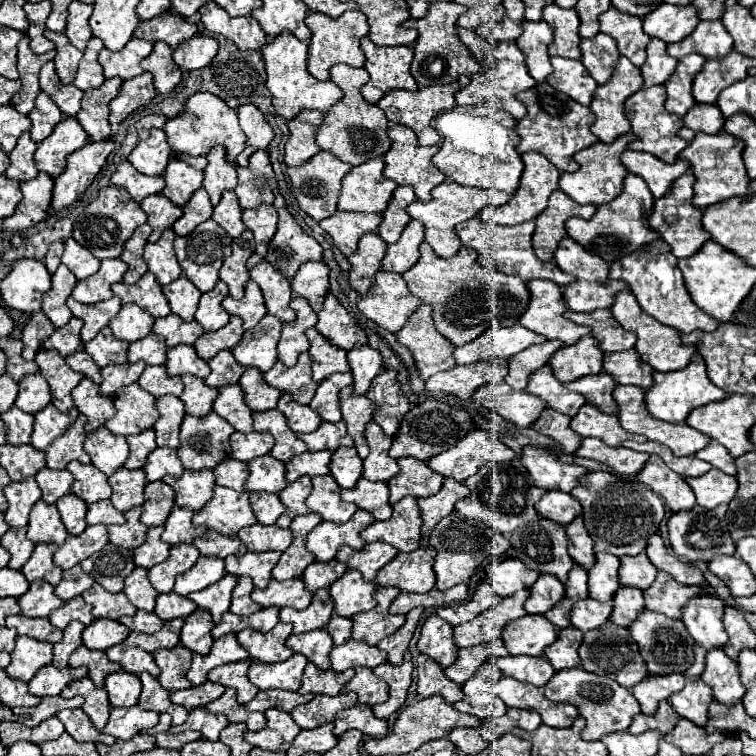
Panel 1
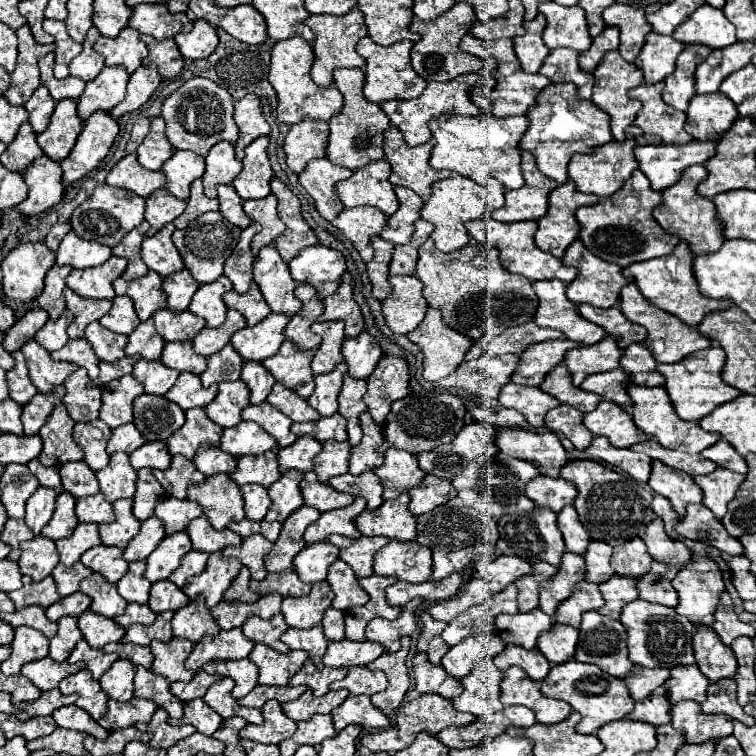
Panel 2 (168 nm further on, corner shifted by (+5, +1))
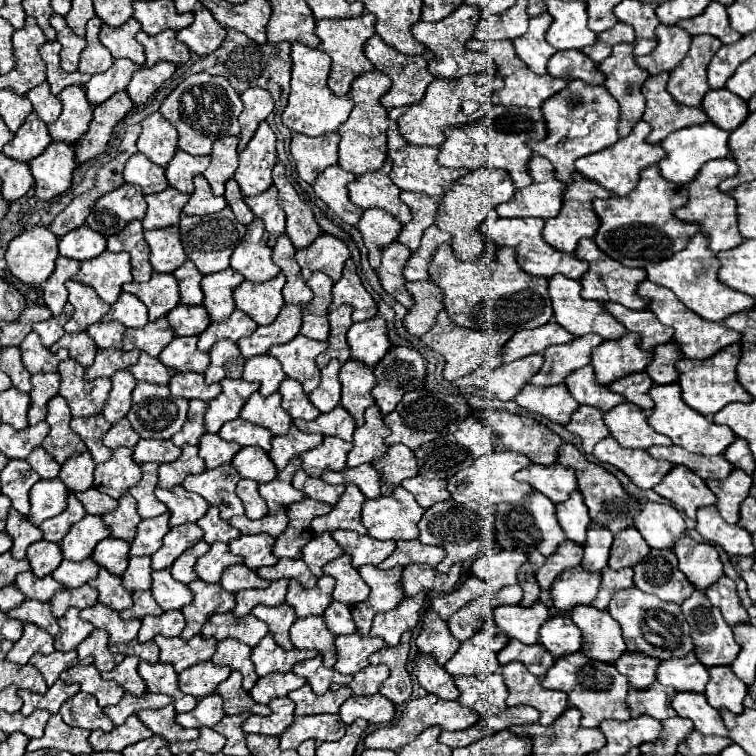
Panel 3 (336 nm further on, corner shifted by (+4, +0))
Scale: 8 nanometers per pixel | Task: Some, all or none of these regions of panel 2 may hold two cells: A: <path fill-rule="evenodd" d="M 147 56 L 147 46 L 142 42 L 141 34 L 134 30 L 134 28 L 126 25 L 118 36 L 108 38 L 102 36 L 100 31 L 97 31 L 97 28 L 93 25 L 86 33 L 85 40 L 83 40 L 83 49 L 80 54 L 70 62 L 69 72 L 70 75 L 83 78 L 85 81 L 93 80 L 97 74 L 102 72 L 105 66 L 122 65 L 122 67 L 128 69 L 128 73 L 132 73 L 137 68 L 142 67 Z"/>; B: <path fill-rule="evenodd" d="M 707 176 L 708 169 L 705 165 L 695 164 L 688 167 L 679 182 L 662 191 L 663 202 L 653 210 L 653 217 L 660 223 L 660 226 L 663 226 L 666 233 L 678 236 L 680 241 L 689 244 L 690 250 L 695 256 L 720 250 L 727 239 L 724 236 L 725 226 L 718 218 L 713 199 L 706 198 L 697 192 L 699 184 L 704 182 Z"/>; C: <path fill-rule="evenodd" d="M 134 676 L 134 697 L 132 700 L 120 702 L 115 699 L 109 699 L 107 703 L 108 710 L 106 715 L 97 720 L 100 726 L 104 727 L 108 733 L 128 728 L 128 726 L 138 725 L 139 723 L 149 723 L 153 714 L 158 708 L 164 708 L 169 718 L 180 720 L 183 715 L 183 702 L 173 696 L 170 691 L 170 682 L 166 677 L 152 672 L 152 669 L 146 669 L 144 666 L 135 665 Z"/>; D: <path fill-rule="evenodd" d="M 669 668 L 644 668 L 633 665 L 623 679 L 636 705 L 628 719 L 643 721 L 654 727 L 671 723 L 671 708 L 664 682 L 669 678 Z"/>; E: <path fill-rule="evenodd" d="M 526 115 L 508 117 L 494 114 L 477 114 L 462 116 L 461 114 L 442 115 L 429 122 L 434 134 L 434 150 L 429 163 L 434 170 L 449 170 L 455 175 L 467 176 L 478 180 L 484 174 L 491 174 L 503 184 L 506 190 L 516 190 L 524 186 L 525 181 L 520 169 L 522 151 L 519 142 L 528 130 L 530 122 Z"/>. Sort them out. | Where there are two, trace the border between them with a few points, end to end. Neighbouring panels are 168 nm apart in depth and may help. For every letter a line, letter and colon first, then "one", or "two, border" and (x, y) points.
A: two, border (100, 34), (92, 47), (103, 56), (105, 65)
B: one
C: two, border (134, 697), (150, 697), (159, 707)
D: two, border (662, 685), (658, 685), (647, 696), (636, 702)
E: one

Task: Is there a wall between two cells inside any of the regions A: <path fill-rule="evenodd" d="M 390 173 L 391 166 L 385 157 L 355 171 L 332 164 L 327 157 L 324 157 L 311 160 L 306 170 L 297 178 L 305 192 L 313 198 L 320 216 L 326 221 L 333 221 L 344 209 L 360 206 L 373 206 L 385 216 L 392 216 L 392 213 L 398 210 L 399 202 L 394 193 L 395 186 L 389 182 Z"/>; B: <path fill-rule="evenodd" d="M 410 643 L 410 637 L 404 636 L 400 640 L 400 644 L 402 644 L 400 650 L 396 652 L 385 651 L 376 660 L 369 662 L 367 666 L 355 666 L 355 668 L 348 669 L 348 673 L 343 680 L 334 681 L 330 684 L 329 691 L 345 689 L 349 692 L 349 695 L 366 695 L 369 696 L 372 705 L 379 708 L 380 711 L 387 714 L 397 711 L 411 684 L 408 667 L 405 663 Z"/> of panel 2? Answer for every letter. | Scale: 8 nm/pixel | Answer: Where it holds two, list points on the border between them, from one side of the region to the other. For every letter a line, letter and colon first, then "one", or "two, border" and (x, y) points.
A: two, border (353, 171), (349, 177), (341, 180), (335, 186), (336, 194), (345, 208)
B: two, border (366, 667), (380, 670), (386, 679), (385, 688), (369, 696)

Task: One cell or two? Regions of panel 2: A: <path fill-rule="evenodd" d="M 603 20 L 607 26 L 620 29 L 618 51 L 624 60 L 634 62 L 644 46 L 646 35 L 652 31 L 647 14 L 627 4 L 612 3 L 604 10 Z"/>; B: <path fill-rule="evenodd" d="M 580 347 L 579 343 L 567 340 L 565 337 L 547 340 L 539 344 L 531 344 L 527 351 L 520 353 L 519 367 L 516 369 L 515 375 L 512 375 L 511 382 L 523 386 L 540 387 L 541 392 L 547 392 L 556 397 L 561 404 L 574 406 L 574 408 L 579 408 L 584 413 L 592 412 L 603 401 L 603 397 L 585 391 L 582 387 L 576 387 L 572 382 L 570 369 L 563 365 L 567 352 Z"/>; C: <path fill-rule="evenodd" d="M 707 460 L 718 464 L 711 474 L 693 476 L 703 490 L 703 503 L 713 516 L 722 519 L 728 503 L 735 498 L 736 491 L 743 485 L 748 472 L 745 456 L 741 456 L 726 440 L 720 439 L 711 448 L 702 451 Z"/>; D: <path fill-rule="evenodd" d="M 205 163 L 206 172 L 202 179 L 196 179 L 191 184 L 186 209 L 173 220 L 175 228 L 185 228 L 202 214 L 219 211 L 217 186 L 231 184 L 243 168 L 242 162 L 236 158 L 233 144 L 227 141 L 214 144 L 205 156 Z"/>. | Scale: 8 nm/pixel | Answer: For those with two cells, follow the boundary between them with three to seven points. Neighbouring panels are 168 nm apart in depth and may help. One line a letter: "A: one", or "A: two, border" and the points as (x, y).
A: one
B: two, border (562, 365), (559, 364), (554, 368), (539, 386)
C: two, border (718, 467), (731, 469), (744, 474)
D: two, border (201, 179), (203, 191), (209, 197), (216, 198)

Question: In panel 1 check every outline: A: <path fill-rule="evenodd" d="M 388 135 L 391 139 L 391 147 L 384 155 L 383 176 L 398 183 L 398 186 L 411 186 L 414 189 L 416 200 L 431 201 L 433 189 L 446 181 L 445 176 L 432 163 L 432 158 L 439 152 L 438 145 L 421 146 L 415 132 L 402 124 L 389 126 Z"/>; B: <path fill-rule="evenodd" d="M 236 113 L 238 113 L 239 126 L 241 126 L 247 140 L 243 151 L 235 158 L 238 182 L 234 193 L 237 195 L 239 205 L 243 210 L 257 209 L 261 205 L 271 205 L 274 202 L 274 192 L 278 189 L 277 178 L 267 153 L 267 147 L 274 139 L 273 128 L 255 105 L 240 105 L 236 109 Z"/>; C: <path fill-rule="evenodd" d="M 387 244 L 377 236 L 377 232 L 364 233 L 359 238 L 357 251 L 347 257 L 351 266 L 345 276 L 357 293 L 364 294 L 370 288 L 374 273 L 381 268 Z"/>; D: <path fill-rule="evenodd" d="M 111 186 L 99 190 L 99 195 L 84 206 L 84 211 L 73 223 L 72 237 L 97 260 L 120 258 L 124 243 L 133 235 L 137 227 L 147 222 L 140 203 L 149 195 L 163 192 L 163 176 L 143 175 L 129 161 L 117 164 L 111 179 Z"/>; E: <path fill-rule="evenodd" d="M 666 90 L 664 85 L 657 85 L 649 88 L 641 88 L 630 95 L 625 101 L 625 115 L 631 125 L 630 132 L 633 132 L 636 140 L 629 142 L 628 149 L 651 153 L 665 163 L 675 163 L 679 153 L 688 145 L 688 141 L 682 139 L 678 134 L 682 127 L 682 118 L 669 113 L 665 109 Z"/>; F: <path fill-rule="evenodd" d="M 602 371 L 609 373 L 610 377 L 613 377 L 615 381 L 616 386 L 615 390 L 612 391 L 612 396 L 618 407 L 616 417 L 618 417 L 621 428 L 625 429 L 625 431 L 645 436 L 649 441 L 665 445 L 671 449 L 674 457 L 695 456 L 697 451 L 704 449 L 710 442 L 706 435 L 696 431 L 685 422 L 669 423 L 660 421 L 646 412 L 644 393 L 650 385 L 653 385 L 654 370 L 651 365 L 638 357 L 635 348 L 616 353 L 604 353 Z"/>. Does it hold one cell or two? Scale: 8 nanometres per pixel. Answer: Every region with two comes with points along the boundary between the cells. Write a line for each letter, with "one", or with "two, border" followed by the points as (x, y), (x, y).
A: one
B: two, border (266, 150), (256, 150), (248, 158), (246, 165), (236, 166)
C: one
D: two, border (111, 185), (121, 186), (139, 204)
E: one
F: two, border (616, 384), (634, 384), (644, 390)

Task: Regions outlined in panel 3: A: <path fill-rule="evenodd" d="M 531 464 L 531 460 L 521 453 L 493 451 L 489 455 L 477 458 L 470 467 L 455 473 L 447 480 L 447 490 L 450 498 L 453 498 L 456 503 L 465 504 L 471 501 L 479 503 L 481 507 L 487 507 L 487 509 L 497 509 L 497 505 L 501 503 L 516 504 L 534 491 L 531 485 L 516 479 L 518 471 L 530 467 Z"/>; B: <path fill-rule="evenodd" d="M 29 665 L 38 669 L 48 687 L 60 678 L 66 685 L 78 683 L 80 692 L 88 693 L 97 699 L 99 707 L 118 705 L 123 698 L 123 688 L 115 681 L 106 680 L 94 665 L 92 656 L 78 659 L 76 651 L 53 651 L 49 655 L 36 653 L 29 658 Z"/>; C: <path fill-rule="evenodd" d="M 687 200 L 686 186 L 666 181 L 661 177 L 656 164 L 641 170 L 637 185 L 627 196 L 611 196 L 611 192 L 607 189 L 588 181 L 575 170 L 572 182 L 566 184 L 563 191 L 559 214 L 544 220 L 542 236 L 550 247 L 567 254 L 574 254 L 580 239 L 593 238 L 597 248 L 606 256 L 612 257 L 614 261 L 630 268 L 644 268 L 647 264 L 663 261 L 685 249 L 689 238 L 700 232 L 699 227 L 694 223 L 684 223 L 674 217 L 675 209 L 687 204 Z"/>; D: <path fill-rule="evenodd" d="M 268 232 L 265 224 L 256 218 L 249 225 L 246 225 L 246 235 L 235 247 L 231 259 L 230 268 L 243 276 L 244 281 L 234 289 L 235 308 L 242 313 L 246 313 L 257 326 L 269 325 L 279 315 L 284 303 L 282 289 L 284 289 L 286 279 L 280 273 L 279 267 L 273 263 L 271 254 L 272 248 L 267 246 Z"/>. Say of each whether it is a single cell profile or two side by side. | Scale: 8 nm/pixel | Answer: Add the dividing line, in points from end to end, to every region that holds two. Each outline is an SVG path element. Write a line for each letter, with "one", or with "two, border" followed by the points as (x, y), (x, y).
A: one
B: two, border (93, 664), (83, 665), (77, 663), (65, 670), (60, 677)
C: two, border (610, 196), (598, 197), (591, 203), (591, 208), (598, 218), (597, 231), (592, 237)
D: two, border (279, 273), (263, 282), (244, 280)

